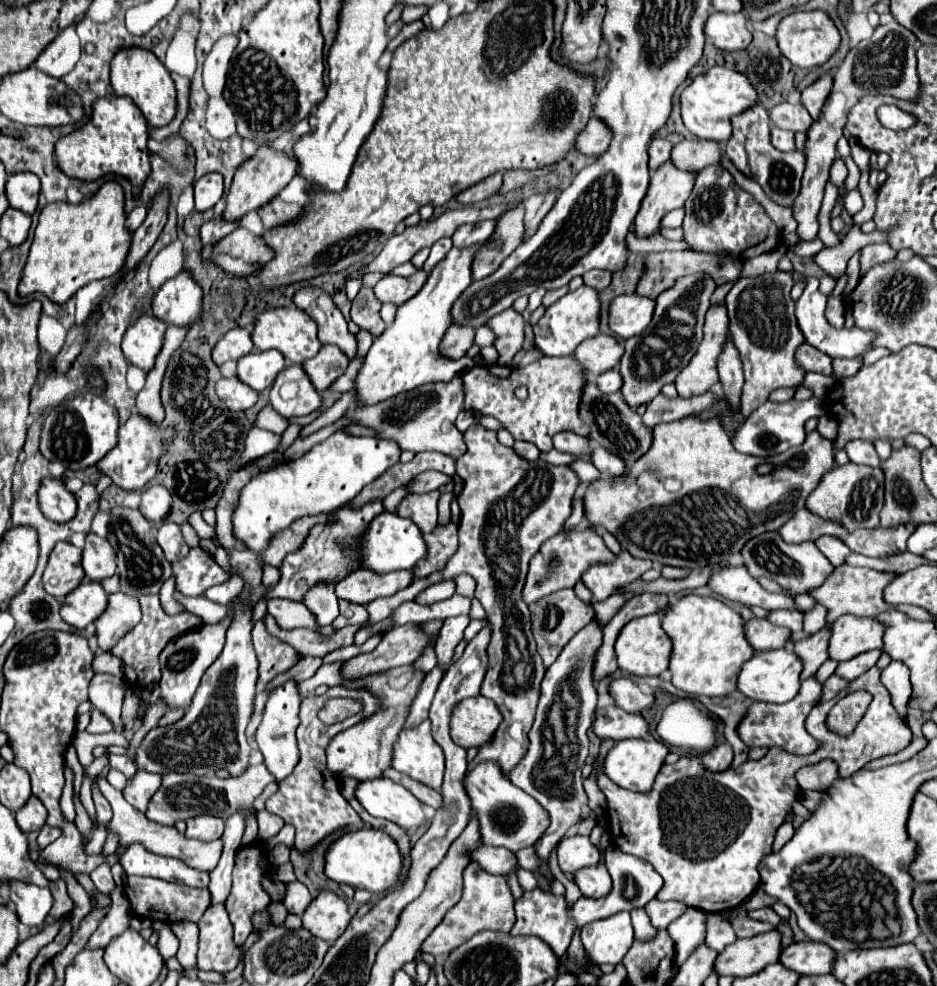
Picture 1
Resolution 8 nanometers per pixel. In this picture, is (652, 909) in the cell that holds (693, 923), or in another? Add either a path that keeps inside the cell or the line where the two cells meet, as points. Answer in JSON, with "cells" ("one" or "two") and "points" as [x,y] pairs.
{"cells":"two","points":[[667,929],[667,926],[673,920],[689,911]]}

